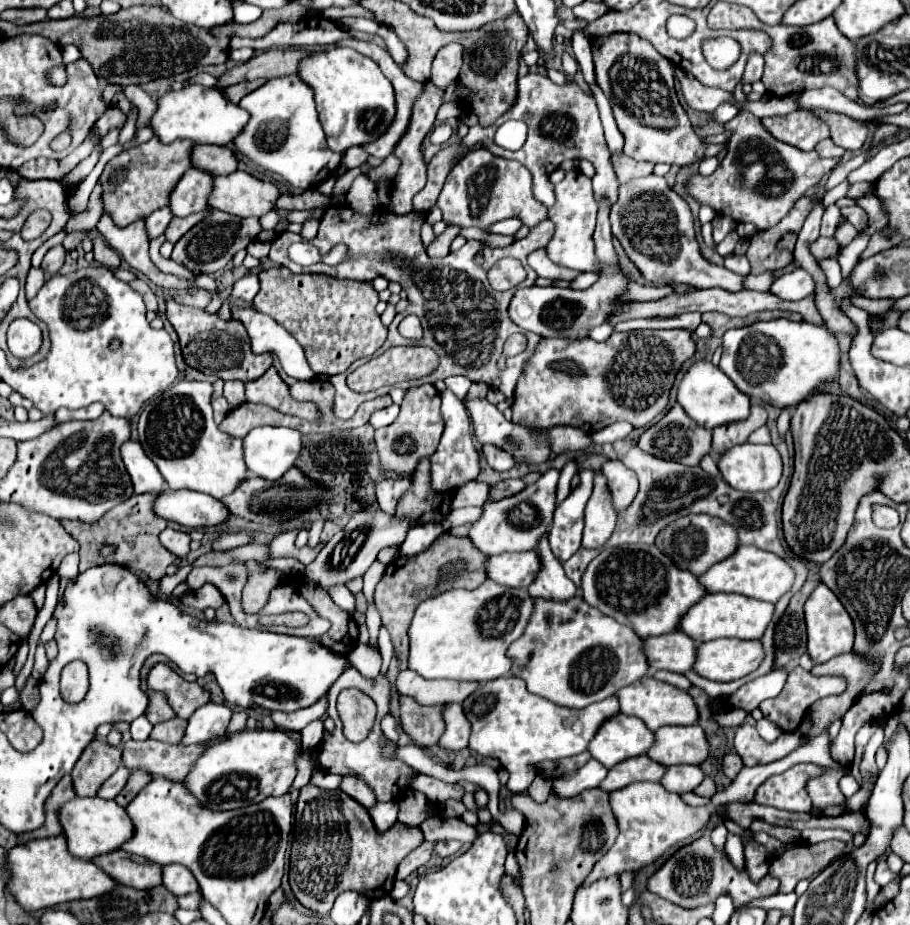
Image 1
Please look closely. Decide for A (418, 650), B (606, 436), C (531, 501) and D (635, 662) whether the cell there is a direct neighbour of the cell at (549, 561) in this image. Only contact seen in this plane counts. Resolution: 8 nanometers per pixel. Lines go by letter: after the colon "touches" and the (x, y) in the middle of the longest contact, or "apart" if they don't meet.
A: touches (529, 594)
B: apart
C: touches (540, 541)
D: touches (557, 600)

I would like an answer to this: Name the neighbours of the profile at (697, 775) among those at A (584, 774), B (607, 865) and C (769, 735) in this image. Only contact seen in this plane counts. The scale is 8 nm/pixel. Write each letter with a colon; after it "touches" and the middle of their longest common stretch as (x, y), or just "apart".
A: apart
B: touches (668, 789)
C: apart

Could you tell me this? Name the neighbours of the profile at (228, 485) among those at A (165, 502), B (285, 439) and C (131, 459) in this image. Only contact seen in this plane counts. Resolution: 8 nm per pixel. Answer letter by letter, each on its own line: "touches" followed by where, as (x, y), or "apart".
A: touches (195, 490)
B: touches (244, 458)
C: touches (153, 463)

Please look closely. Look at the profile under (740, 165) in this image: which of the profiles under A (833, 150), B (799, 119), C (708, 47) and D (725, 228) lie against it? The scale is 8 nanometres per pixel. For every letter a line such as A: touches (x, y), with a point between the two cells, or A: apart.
A: touches (827, 157)
B: touches (783, 140)
C: apart
D: touches (730, 217)

